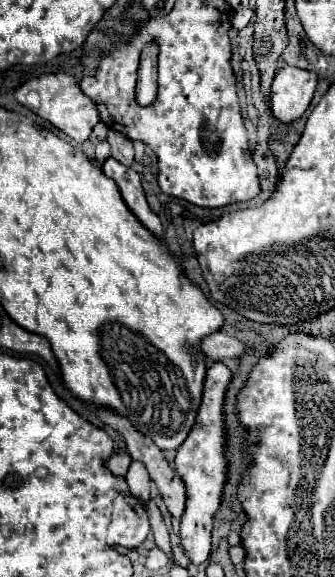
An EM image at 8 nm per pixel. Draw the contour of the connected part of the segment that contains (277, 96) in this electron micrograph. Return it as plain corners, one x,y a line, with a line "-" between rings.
297,67
279,69
271,85
271,111
279,123
297,121
315,95
317,75

